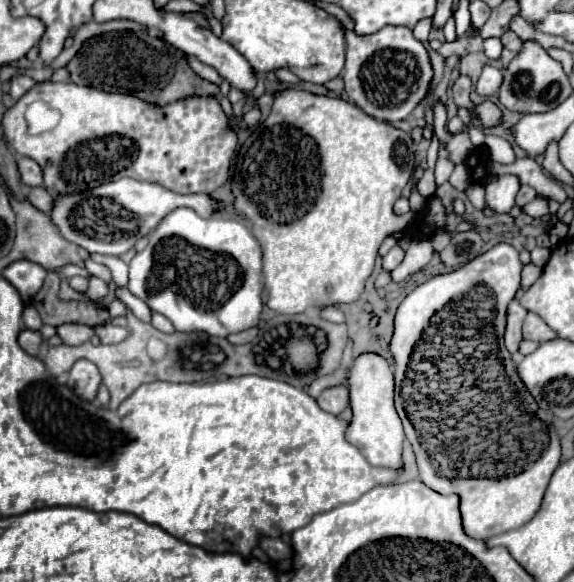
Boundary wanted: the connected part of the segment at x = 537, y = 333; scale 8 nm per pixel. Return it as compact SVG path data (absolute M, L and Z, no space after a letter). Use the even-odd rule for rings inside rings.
M527 313L525 323L523 323L523 339L545 343L545 341L551 341L555 337L557 337L557 333L539 315Z

